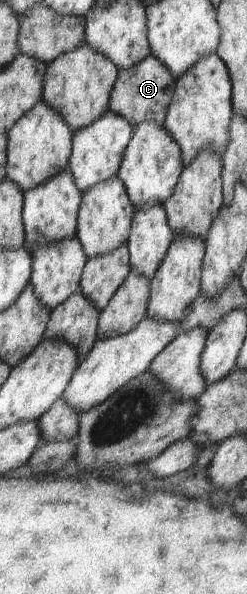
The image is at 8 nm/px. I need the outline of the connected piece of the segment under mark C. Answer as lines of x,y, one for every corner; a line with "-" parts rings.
150,54
146,61
138,63
134,69
119,71
118,81
110,98
109,110
129,120
133,124
133,129
150,121
166,125
176,86
177,79
174,79
174,75
154,55

